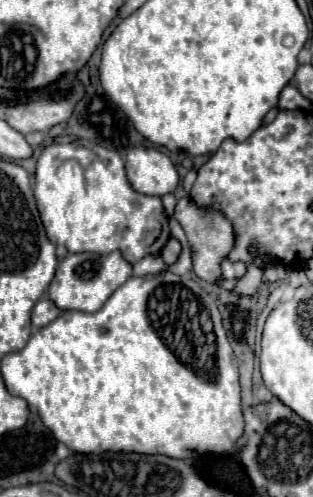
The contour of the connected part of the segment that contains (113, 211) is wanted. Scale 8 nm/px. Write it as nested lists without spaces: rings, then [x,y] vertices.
[[[82,139],[44,146],[36,162],[34,196],[48,238],[66,246],[68,252],[110,254],[122,250],[124,258],[136,262],[134,246],[144,254],[154,254],[164,244],[160,232],[160,220],[164,220],[162,200],[132,190],[124,162],[112,148]]]

